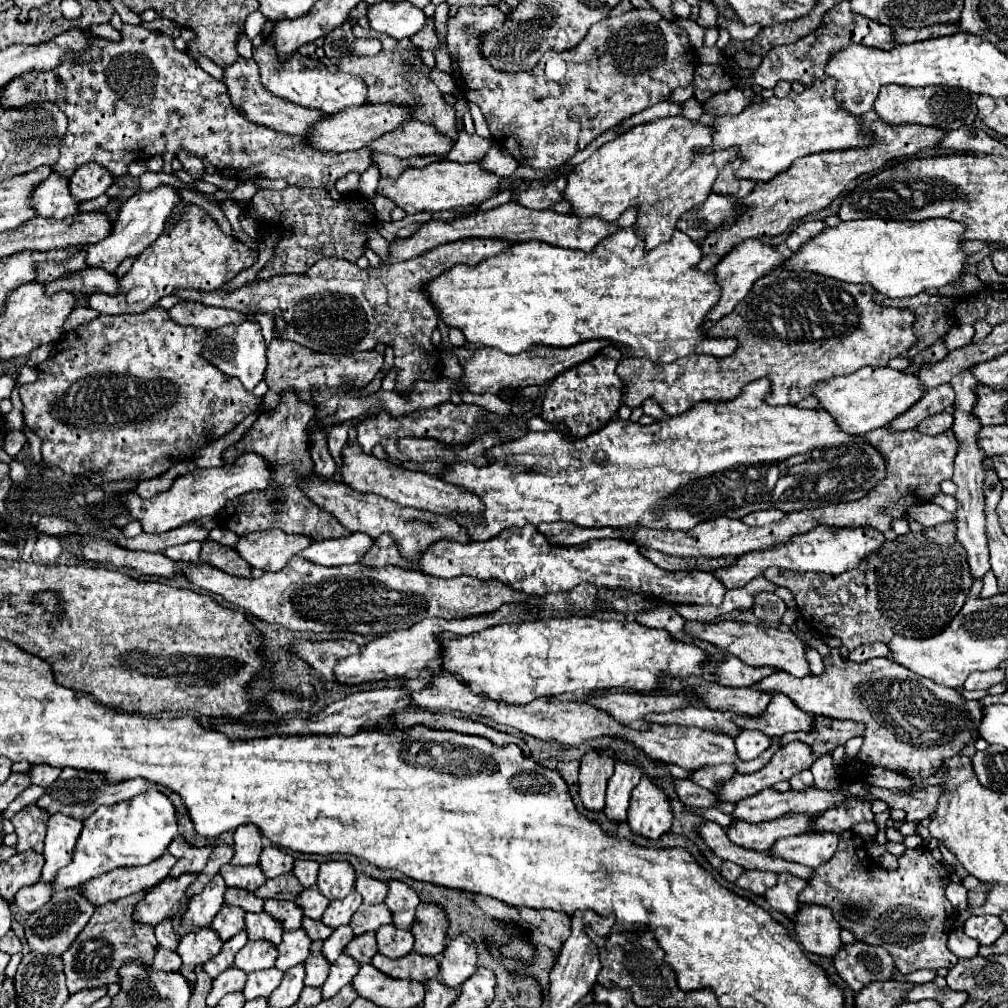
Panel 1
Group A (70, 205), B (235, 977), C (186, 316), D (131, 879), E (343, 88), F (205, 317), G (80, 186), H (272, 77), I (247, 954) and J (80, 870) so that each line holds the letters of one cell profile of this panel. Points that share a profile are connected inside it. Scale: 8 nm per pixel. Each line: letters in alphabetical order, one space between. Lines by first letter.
A
B
C F
D
E H
G
I
J

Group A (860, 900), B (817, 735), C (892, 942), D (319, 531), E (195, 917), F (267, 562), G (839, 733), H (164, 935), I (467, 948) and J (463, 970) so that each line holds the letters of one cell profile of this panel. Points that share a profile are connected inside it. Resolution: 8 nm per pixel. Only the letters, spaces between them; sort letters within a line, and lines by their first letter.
A C
B G
D
E
F
H
I J

